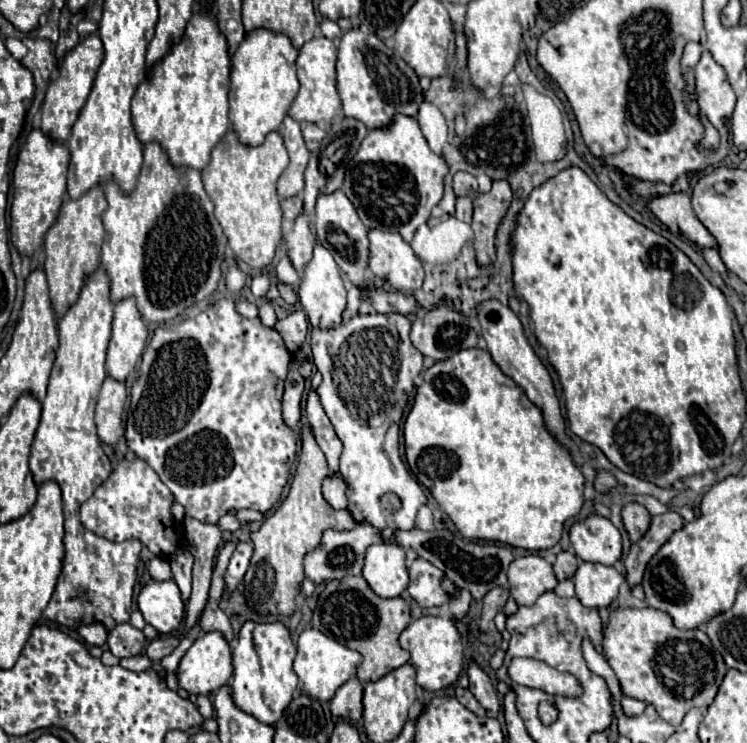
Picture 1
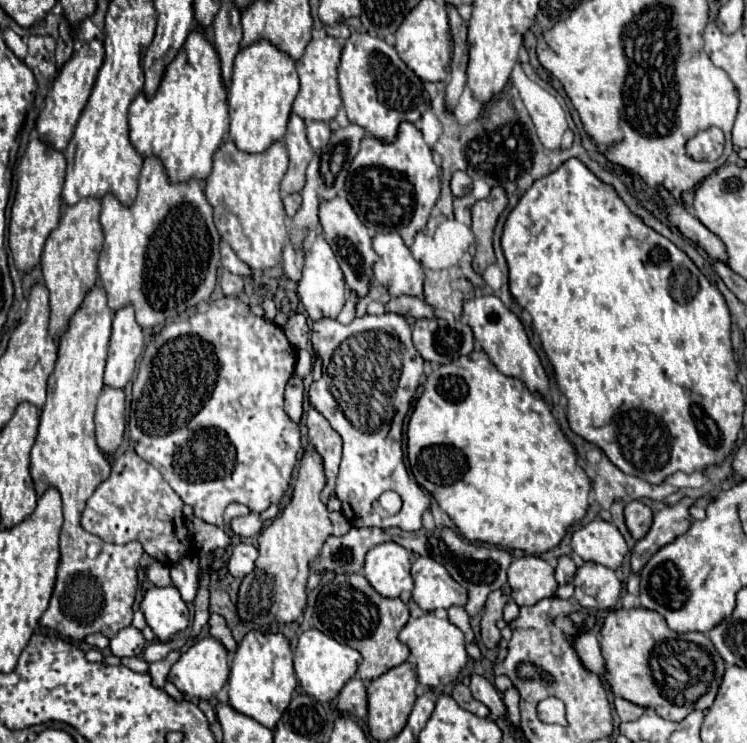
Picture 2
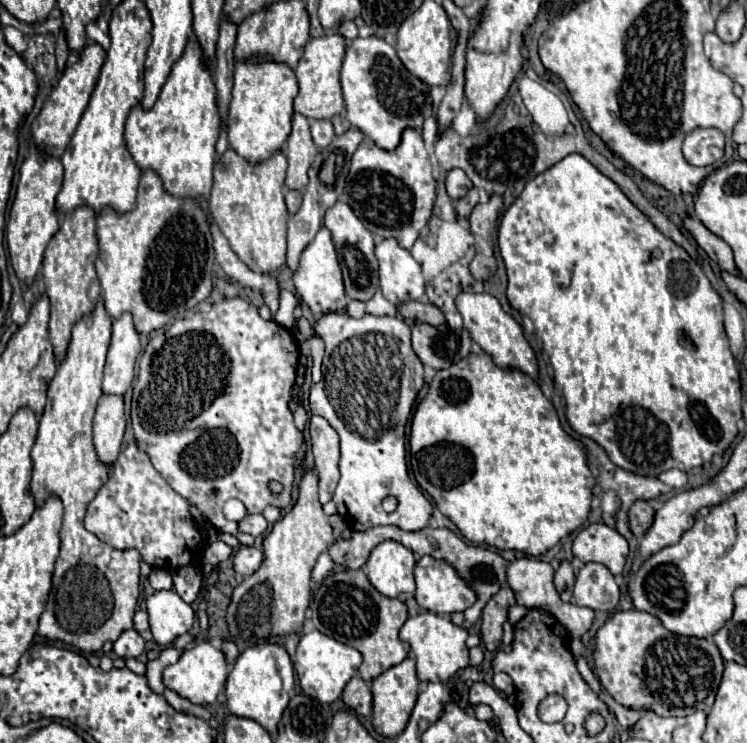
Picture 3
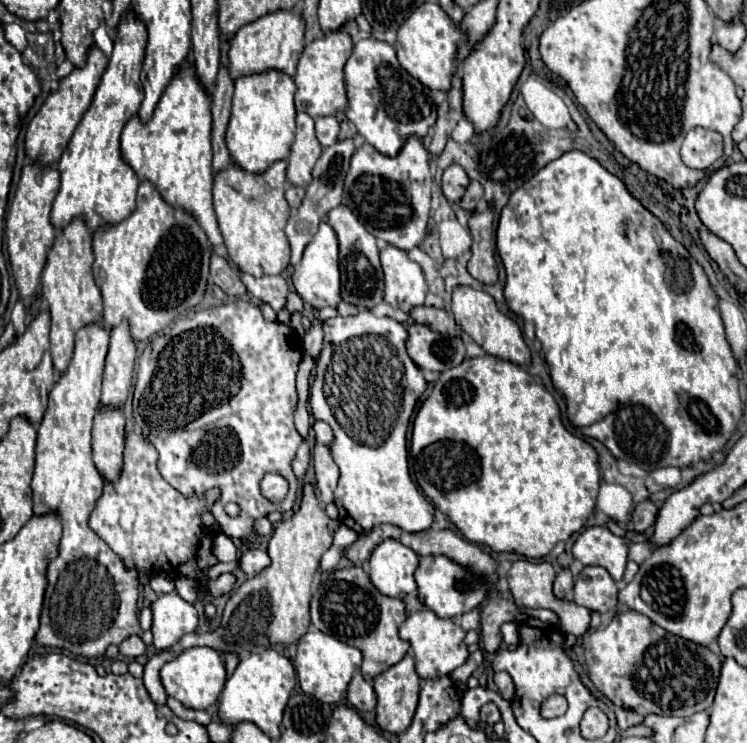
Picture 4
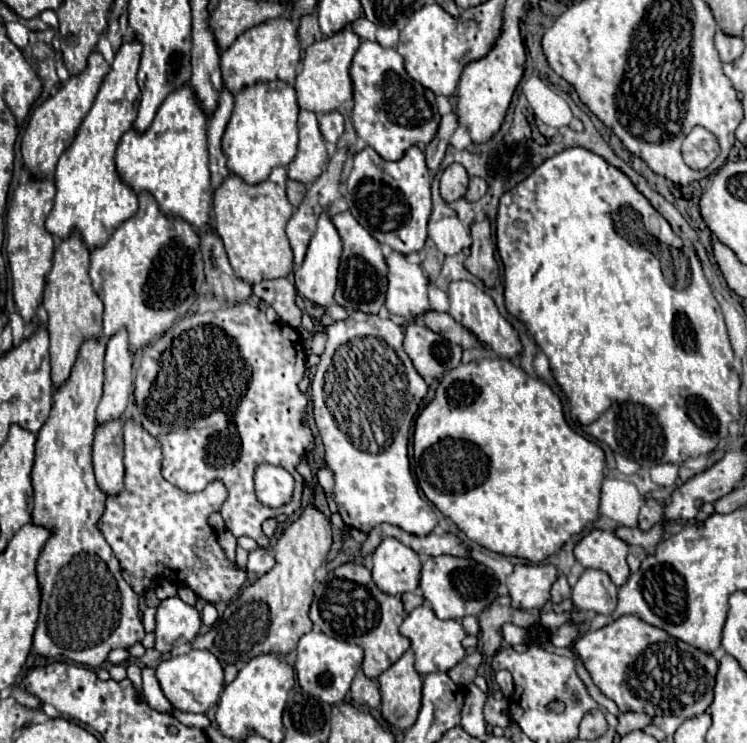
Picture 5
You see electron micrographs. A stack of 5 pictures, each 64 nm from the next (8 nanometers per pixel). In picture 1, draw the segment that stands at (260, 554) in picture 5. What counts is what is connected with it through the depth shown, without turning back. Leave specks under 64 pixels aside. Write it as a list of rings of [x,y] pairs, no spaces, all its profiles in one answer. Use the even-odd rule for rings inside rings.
[[[238,542],[236,550],[234,550],[232,558],[230,558],[230,564],[226,568],[226,574],[224,574],[226,594],[232,594],[236,590],[236,586],[242,582],[242,578],[244,578],[244,574],[248,570],[250,558],[252,558],[252,544],[250,542]]]

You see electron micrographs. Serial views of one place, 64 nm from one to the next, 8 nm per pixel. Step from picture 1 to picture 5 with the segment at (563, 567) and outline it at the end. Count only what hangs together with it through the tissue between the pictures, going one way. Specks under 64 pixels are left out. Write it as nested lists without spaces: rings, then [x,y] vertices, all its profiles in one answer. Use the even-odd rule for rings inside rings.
[[[562,574],[552,586],[552,604],[566,604],[570,598],[570,584],[568,578]]]

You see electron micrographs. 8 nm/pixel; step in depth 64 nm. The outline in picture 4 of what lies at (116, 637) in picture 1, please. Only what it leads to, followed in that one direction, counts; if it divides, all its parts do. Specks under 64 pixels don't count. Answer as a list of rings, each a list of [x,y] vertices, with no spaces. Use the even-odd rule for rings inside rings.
[[[134,634],[134,636],[124,638],[120,642],[118,650],[120,650],[120,656],[124,656],[124,658],[138,658],[138,656],[142,656],[146,652],[146,644],[142,642],[140,636]]]

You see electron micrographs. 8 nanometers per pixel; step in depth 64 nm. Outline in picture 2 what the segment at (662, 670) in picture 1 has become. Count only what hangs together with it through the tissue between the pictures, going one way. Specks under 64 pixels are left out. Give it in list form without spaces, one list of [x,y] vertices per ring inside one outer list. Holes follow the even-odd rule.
[[[620,608],[610,610],[602,626],[600,648],[608,668],[608,684],[612,692],[644,708],[654,708],[658,716],[670,722],[682,722],[692,710],[708,710],[716,698],[718,686],[724,676],[724,660],[716,652],[710,638],[702,632],[674,632],[666,620],[648,608]]]

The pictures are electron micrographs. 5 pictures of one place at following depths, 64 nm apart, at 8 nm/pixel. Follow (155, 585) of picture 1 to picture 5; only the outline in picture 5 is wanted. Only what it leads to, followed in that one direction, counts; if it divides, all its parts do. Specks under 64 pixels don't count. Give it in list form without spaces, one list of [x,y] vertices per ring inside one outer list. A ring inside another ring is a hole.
[[[178,596],[166,598],[156,610],[156,650],[168,654],[174,646],[188,644],[200,630],[200,614]]]

